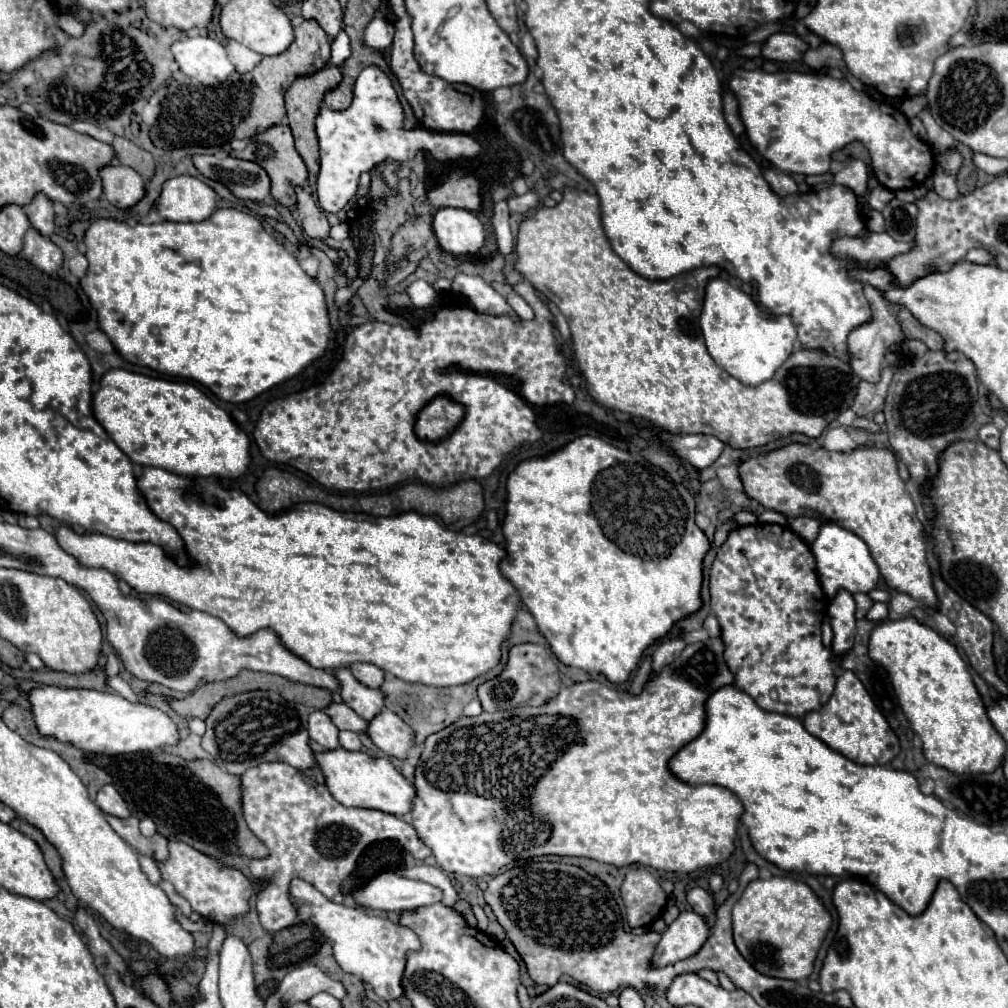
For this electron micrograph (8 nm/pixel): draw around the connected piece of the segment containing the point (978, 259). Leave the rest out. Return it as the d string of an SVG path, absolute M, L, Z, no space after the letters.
M970 249L966 259L972 261L972 263L994 263L992 253L988 253L986 249Z

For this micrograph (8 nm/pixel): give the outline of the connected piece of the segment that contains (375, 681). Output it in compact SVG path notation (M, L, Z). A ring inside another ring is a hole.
M352 663L350 665L350 671L352 675L362 683L362 685L368 685L370 689L378 689L384 681L384 673L382 669L378 669L376 665L372 663Z

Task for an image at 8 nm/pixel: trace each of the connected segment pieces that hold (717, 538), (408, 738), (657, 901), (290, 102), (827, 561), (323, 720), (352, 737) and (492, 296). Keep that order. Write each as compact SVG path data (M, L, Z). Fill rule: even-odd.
M726 521L724 525L720 525L718 529L716 529L716 533L714 533L714 547L720 547L724 541L726 541L726 537L728 537L728 533L732 531L732 529L736 529L736 523L734 521Z
M382 709L368 721L368 737L378 745L384 753L404 759L406 751L414 747L412 729L392 711Z
M644 867L630 869L620 891L630 927L648 927L666 907L668 895L662 891L656 877Z
M328 63L328 65L324 65L324 69L320 69L320 73L312 73L312 77L298 77L288 87L288 93L284 95L286 115L288 115L288 121L290 121L292 135L296 139L296 149L298 149L300 157L304 159L304 163L308 167L308 185L312 189L312 193L314 193L314 183L316 183L316 175L318 175L318 139L316 139L316 133L314 133L314 117L318 113L318 107L320 107L324 93L334 89L340 83L340 79L342 79L340 69Z
M826 523L820 527L816 541L810 543L810 549L816 557L816 573L818 573L820 585L828 597L832 597L842 587L850 593L870 593L872 589L876 589L876 585L880 581L878 565L870 557L866 543L852 531L836 525L836 523Z
M312 711L308 717L308 735L324 749L338 747L338 729L322 711Z
M349 730L339 732L339 744L349 751L357 751L362 748L362 742L359 735Z
M456 273L456 277L452 279L452 289L460 295L464 295L470 305L480 311L480 313L492 313L492 315L500 315L500 313L508 313L508 315L516 315L508 303L504 301L504 297L500 297L490 285L486 285L486 281L478 275L466 275L466 273Z

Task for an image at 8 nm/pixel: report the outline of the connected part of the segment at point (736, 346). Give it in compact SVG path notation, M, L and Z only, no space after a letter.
M714 277L706 285L700 327L710 357L744 385L758 385L772 379L776 369L792 353L796 341L796 327L788 315L774 317L758 309L750 295L722 277Z

